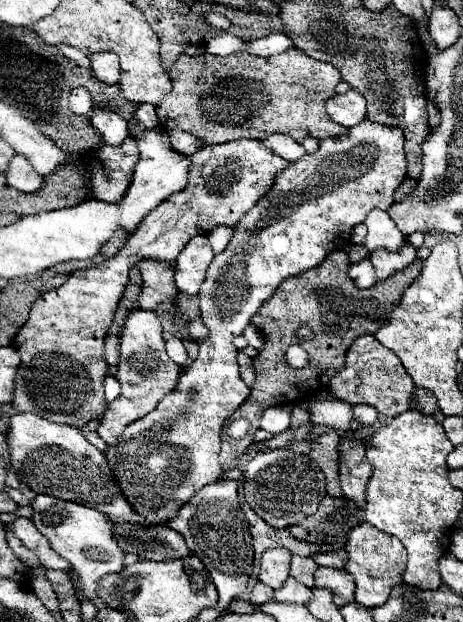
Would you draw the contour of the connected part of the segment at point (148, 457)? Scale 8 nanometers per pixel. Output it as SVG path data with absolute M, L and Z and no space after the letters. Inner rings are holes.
M364 119L340 137L322 139L316 153L304 155L290 169L284 169L284 173L276 177L270 193L266 193L266 197L262 197L240 219L228 247L220 255L214 255L214 261L206 271L206 281L202 283L198 293L202 321L208 327L208 337L198 343L200 351L196 361L180 375L178 385L156 405L156 409L146 417L130 423L124 429L118 445L110 445L104 453L114 477L120 483L122 493L132 503L132 507L150 523L168 521L194 493L198 493L204 485L214 483L222 475L218 453L224 421L250 395L248 385L244 385L238 373L238 349L234 347L232 339L242 335L242 331L250 323L250 317L268 297L272 297L276 287L286 277L300 275L320 265L320 261L324 261L330 251L344 249L350 243L352 227L362 223L372 209L386 211L394 203L394 191L402 185L404 179L404 135L396 127L376 125L374 121Z

